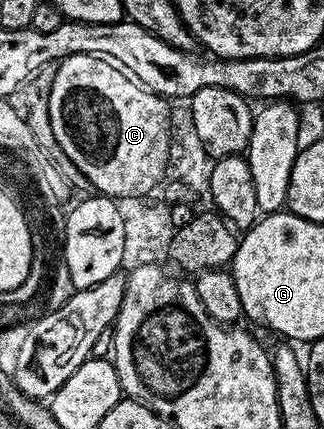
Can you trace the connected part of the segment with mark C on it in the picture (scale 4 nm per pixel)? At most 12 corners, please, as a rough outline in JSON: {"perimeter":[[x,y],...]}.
{"perimeter":[[104,57],[51,78],[64,160],[98,194],[149,195],[170,102]]}

